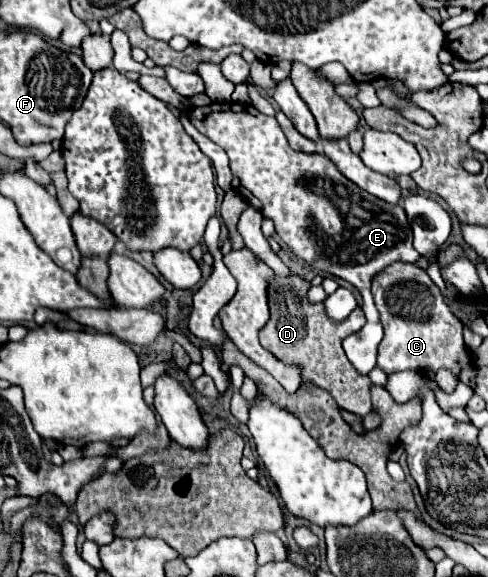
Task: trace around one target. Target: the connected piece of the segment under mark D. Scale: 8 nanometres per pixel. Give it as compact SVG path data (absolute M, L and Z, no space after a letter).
M297 272L289 276L277 276L269 282L269 310L271 318L265 328L259 332L261 344L271 350L279 360L287 364L299 364L303 368L303 384L313 382L325 388L337 402L339 408L353 412L357 416L365 416L371 410L371 378L363 376L355 370L355 366L347 360L341 342L361 330L365 324L365 316L361 308L357 308L347 320L335 322L325 316L323 304L311 304L307 300L307 292L311 282L301 278Z

